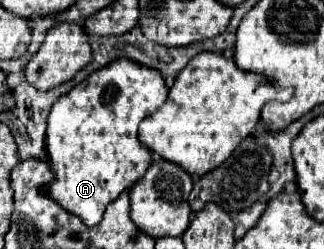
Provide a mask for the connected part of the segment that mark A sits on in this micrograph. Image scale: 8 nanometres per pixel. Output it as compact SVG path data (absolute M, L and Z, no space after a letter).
M128 57L110 61L106 67L90 73L86 81L72 87L64 97L60 97L48 115L46 151L54 171L54 185L50 185L50 197L58 201L66 211L82 217L86 225L96 225L102 221L104 209L112 203L124 189L130 189L142 173L146 173L152 163L152 151L140 141L138 125L144 117L154 113L168 99L168 87L158 69L138 65Z

